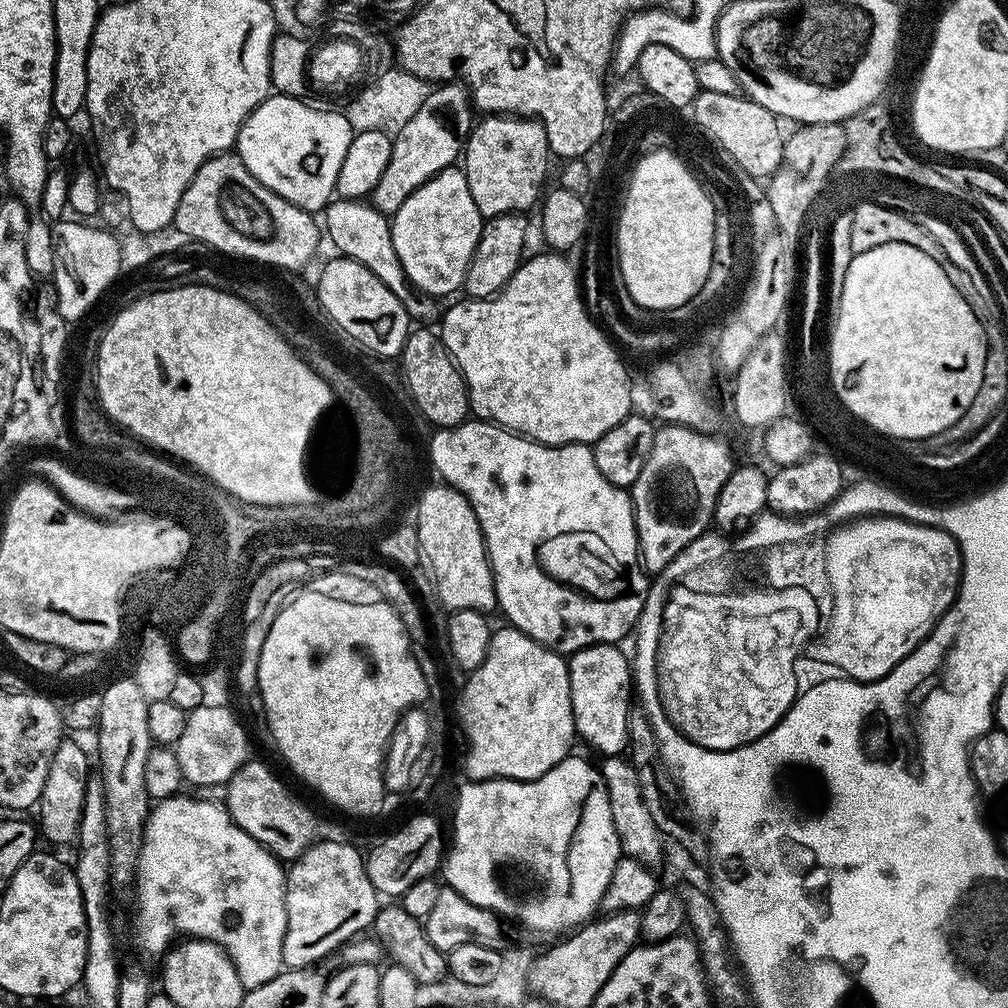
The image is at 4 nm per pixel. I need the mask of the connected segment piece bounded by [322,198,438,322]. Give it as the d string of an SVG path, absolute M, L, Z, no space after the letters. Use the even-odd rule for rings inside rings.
M339 198L329 203L323 216L322 224L326 229L327 239L328 236L332 239L333 246L337 248L335 251L341 256L362 262L366 270L373 272L399 298L413 321L428 322L436 312L437 297L428 296L408 281L408 275L402 270L402 262L398 262L398 254L394 254L394 238L389 217L378 211L371 202Z

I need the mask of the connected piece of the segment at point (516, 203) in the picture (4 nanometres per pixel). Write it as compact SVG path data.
M488 114L483 119L469 136L467 133L462 144L462 171L470 186L470 198L474 198L474 206L478 206L480 215L485 218L501 216L507 212L524 214L529 211L527 208L535 209L542 196L540 187L548 176L550 153L546 130L539 120L511 114Z

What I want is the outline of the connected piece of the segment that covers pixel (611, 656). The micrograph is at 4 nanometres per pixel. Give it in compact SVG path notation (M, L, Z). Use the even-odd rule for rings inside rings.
M592 644L571 653L567 662L577 737L597 748L603 757L621 755L629 747L628 718L634 711L634 681L629 657L616 644Z

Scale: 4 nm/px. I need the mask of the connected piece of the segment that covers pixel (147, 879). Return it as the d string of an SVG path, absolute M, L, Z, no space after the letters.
M177 794L165 800L155 801L148 813L148 821L144 827L144 837L142 838L142 854L136 867L136 883L134 885L134 893L136 892L136 944L140 947L142 955L160 958L167 953L170 945L177 939L177 937L175 938L176 932L185 932L183 935L188 938L211 940L213 944L223 948L224 953L231 958L232 965L236 968L238 978L245 990L262 986L263 983L270 982L284 968L282 942L286 934L285 865L276 859L271 850L263 848L255 838L246 834L246 830L242 830L242 826L234 823L232 815L228 813L228 809L223 803L215 804L212 800L199 800L196 796L184 795Z

